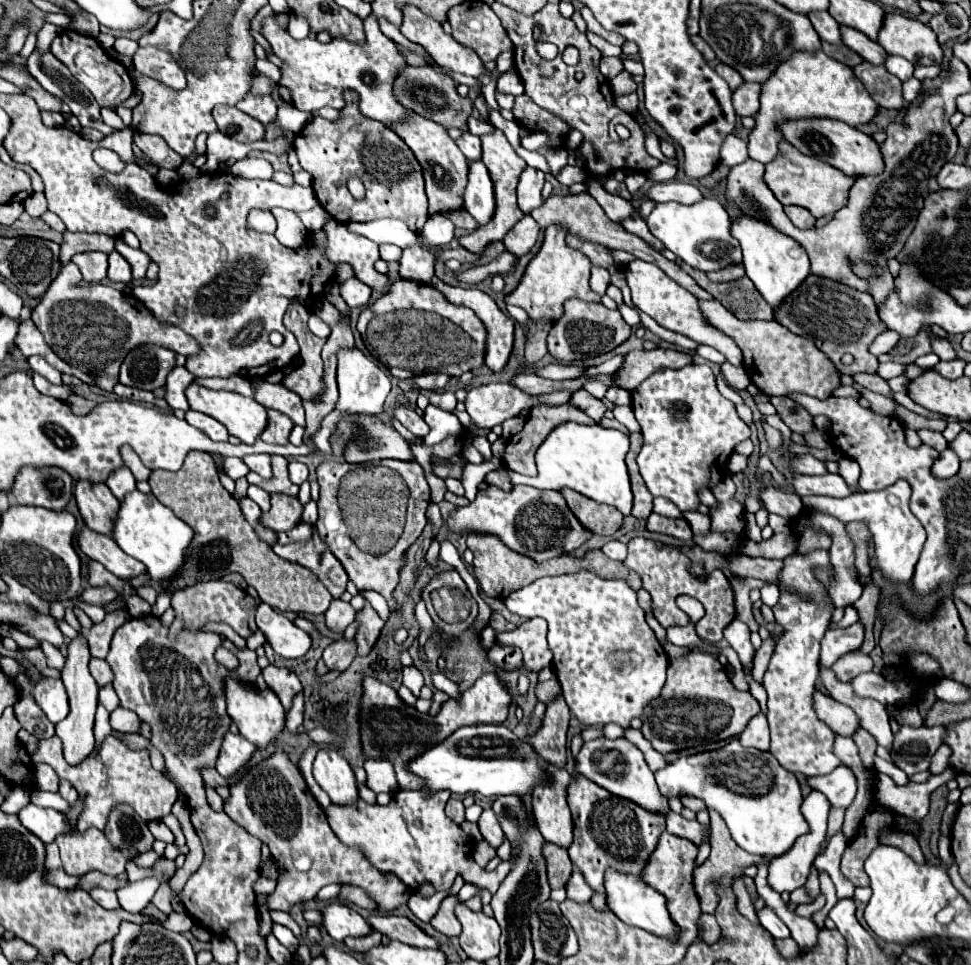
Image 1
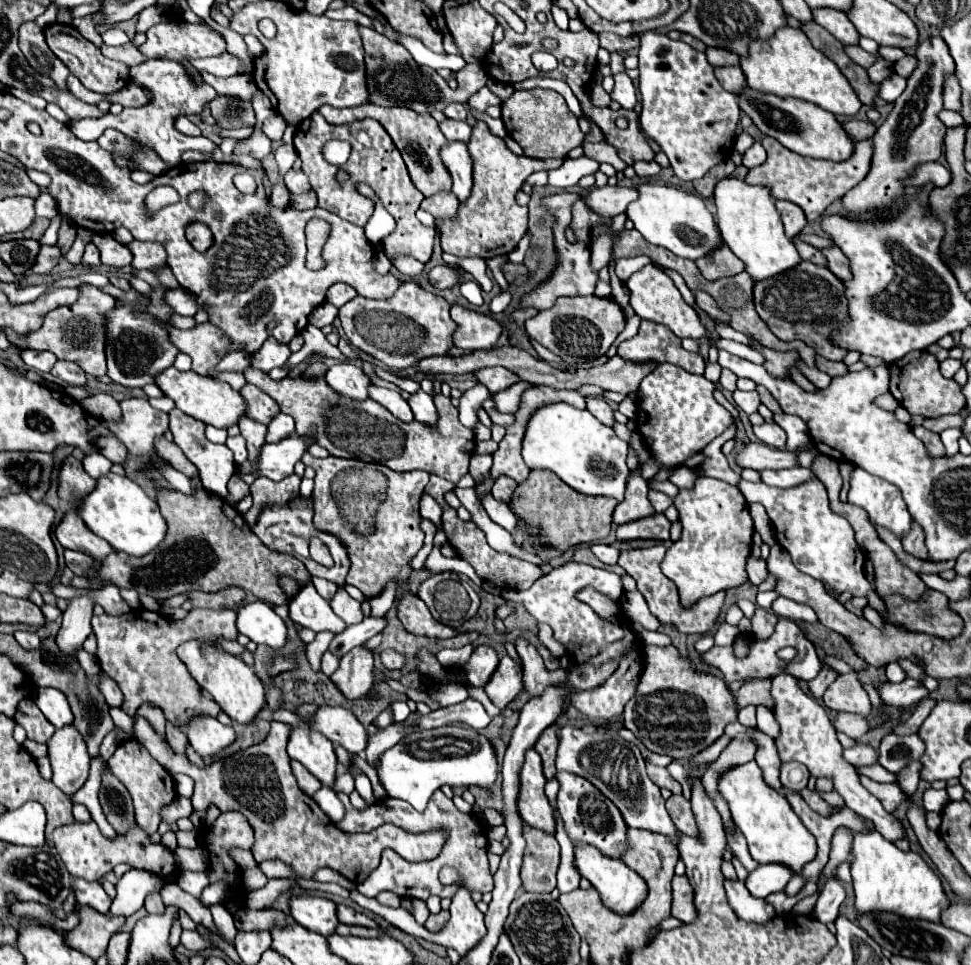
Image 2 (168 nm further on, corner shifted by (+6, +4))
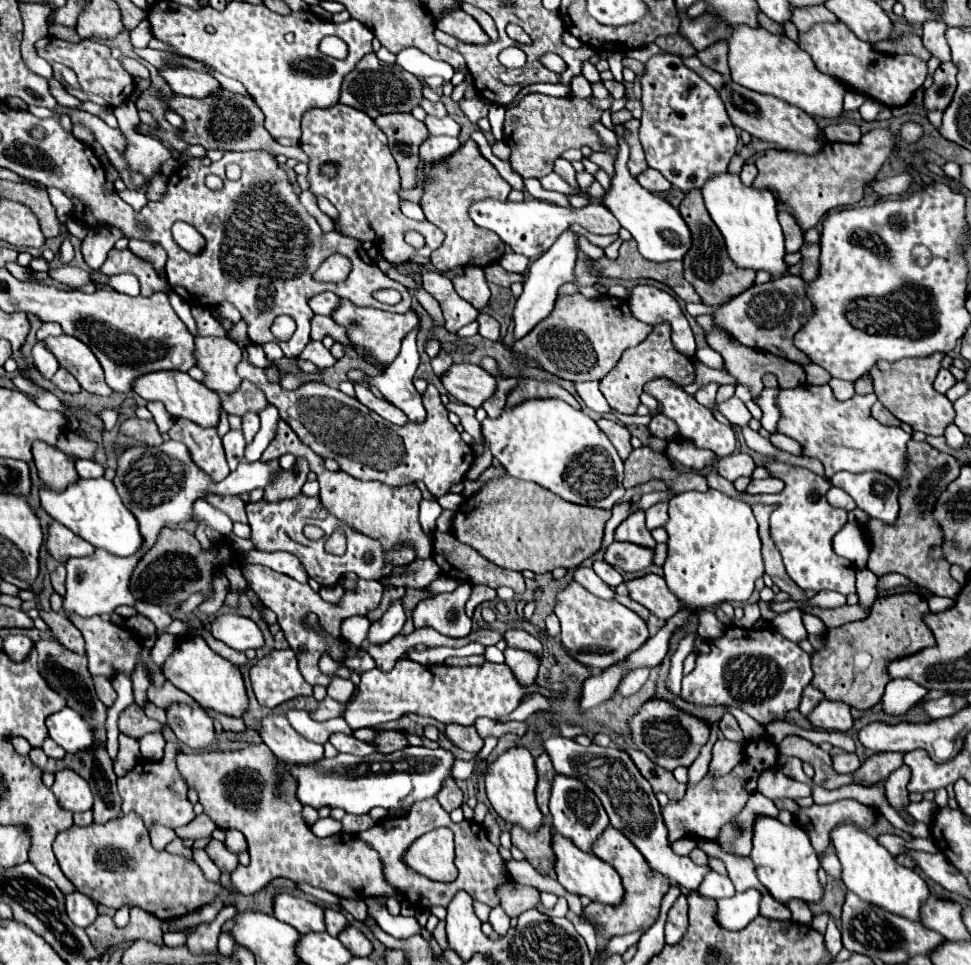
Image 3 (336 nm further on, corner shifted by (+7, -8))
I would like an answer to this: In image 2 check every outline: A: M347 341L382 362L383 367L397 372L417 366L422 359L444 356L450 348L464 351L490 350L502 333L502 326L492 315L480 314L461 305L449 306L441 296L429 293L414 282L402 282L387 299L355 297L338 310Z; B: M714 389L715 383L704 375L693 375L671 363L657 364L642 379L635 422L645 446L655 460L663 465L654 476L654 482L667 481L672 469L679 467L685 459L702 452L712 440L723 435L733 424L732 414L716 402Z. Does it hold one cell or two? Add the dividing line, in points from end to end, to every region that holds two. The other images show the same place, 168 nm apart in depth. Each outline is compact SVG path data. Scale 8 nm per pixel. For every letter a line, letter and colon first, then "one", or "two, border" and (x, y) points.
A: two, border (451, 306), (449, 308), (449, 315), (455, 326), (452, 333), (452, 343), (455, 346)
B: one

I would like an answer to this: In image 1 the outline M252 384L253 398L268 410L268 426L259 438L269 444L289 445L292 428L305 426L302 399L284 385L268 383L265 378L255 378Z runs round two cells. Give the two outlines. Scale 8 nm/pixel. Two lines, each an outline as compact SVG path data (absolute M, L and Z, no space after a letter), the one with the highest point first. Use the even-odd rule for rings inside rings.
M255 378L253 398L267 410L273 409L287 415L298 426L305 426L305 410L303 402L296 393L289 391L284 385L268 383L265 378Z
M270 409L268 410L268 426L259 438L269 444L287 446L293 427L295 427L295 423L287 415Z

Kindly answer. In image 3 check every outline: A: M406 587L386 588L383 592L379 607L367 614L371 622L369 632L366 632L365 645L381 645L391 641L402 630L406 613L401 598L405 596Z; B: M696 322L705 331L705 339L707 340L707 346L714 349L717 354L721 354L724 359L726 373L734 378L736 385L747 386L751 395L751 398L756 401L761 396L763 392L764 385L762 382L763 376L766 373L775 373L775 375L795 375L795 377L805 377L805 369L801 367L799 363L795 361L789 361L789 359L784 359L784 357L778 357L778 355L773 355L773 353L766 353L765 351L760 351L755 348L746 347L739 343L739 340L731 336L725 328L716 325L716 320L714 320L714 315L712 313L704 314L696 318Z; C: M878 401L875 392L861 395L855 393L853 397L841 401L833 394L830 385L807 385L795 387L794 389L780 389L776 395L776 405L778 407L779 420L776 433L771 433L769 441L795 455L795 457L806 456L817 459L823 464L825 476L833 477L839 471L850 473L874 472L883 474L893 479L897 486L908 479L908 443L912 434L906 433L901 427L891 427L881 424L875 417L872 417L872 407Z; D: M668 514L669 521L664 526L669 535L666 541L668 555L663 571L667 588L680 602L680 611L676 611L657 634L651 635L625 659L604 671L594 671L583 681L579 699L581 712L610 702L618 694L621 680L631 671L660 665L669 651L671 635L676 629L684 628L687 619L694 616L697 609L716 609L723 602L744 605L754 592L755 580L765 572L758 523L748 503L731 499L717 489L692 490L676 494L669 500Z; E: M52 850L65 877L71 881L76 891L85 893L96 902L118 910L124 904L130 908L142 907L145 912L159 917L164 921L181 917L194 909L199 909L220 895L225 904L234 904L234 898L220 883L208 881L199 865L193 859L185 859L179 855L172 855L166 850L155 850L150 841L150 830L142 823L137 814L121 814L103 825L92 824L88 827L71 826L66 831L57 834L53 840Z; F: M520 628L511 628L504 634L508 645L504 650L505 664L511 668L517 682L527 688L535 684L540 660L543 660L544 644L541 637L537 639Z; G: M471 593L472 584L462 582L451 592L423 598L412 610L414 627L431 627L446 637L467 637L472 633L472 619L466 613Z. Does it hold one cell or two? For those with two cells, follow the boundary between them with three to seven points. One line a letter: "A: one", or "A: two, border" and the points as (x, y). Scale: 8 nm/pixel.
A: two, border (399, 600), (395, 600), (379, 618), (371, 622)
B: one
C: two, border (777, 432), (782, 432), (796, 440), (800, 444), (802, 455)
D: one
E: one
F: two, border (508, 648), (526, 650), (540, 659)
G: one

